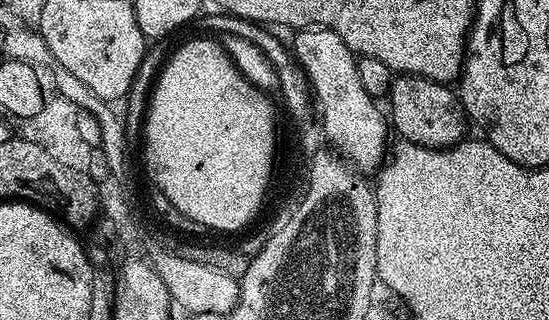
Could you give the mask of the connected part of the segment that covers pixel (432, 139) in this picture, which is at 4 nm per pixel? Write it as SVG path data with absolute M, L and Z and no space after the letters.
M399 74L392 79L389 101L391 100L391 116L389 112L389 124L392 129L400 132L402 139L409 144L420 144L423 148L449 148L464 139L463 124L465 125L465 113L459 97L451 92L446 83L437 80L426 80L424 76L408 76Z

